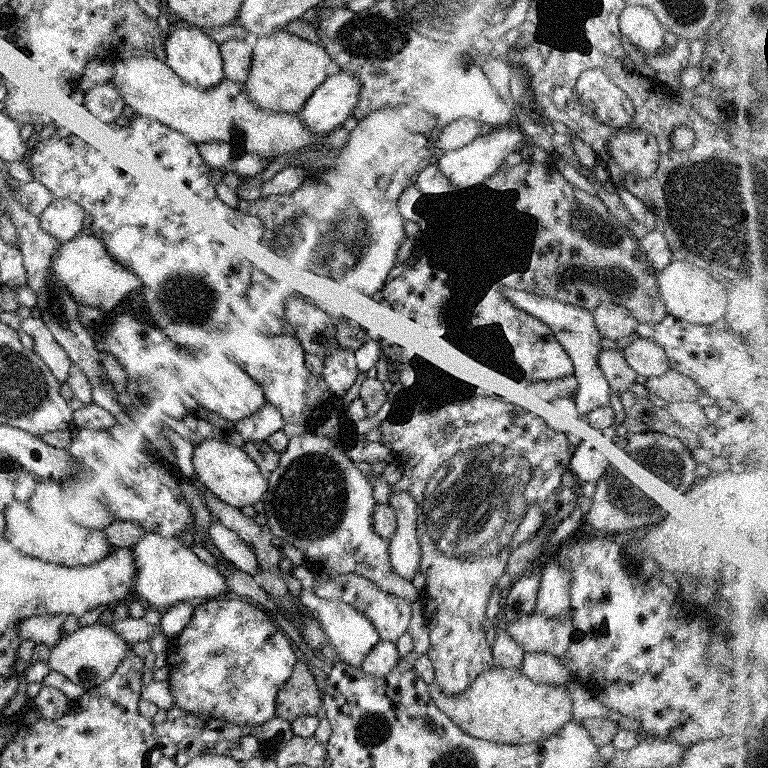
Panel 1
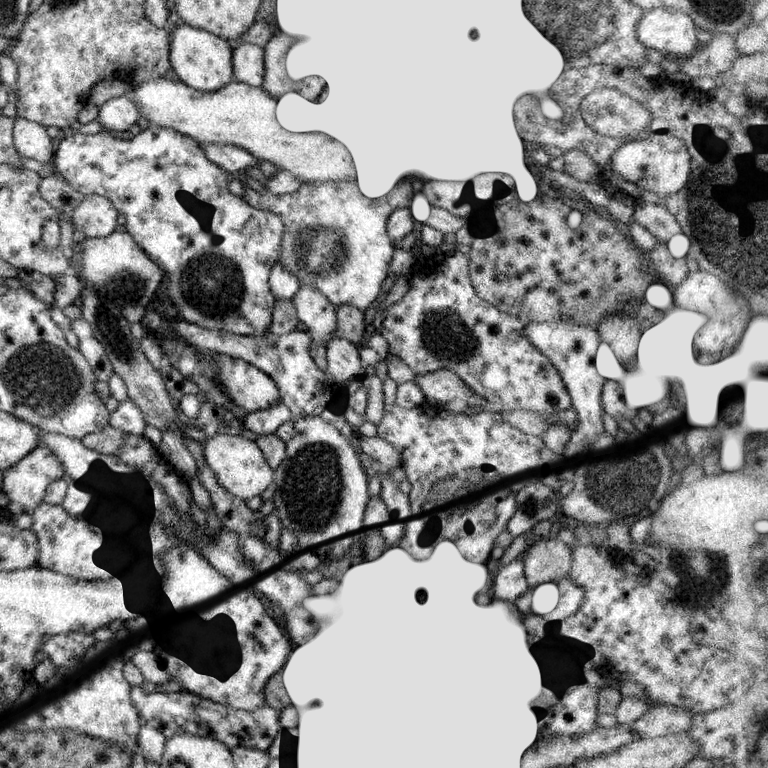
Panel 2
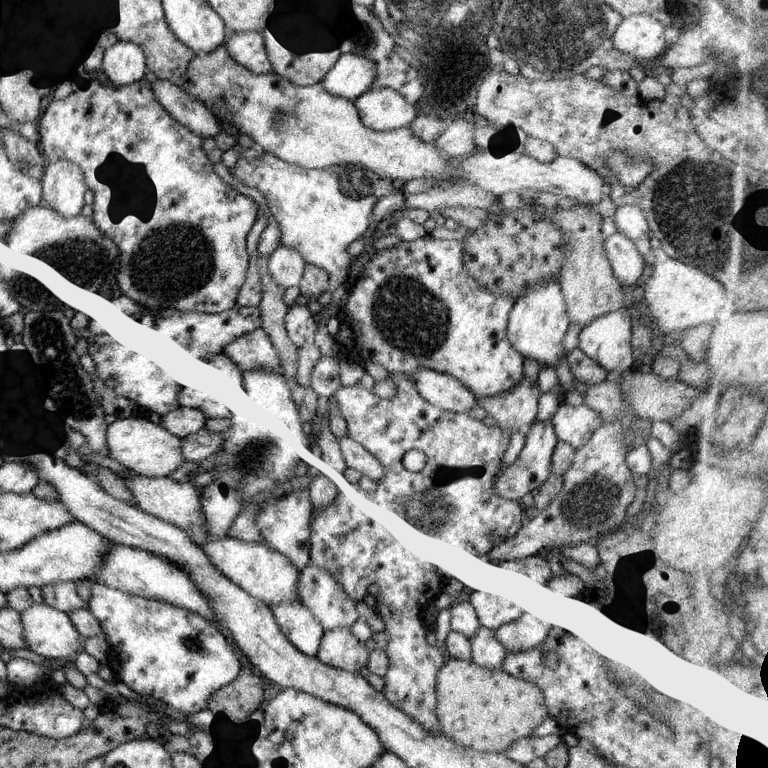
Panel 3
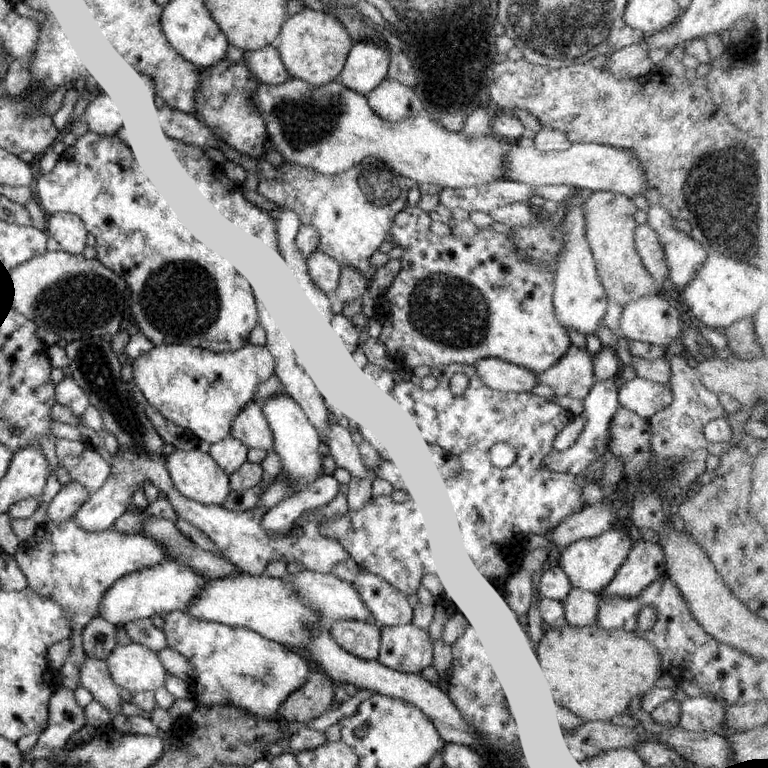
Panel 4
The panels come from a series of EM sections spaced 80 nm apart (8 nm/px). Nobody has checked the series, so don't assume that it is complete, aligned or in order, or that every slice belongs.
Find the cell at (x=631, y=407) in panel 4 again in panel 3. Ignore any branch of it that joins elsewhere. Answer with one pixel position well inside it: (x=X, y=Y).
(x=579, y=425)

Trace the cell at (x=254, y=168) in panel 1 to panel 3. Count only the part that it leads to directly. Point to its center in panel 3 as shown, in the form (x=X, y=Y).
(x=179, y=104)

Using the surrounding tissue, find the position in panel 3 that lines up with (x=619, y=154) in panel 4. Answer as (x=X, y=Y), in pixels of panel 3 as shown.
(x=598, y=169)

